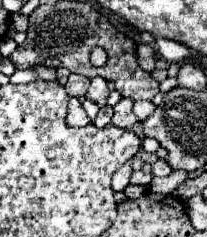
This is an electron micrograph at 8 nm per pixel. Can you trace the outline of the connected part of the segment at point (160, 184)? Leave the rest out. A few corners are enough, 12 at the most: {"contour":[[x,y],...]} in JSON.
{"contour":[[174,170],[166,178],[154,178],[150,192],[172,194],[188,178]]}

